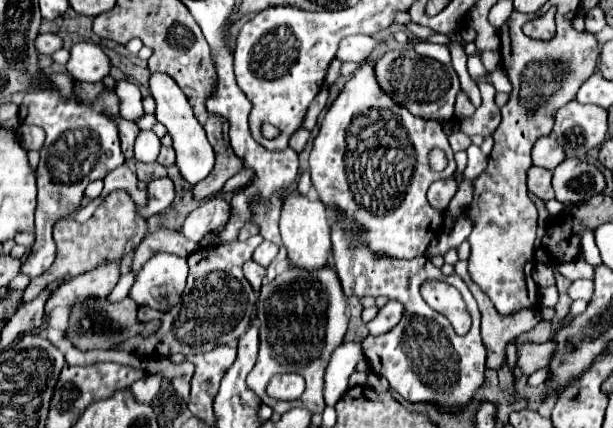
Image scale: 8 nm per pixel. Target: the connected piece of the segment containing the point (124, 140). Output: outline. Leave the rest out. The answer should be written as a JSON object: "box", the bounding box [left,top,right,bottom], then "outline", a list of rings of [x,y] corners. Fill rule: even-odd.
{"box":[116,117,140,159],"outline":[[[116,117],[116,125],[118,125],[122,153],[124,153],[126,159],[132,159],[132,147],[134,147],[134,141],[136,141],[136,131],[140,131],[140,129],[132,121],[126,121],[122,117]]]}

